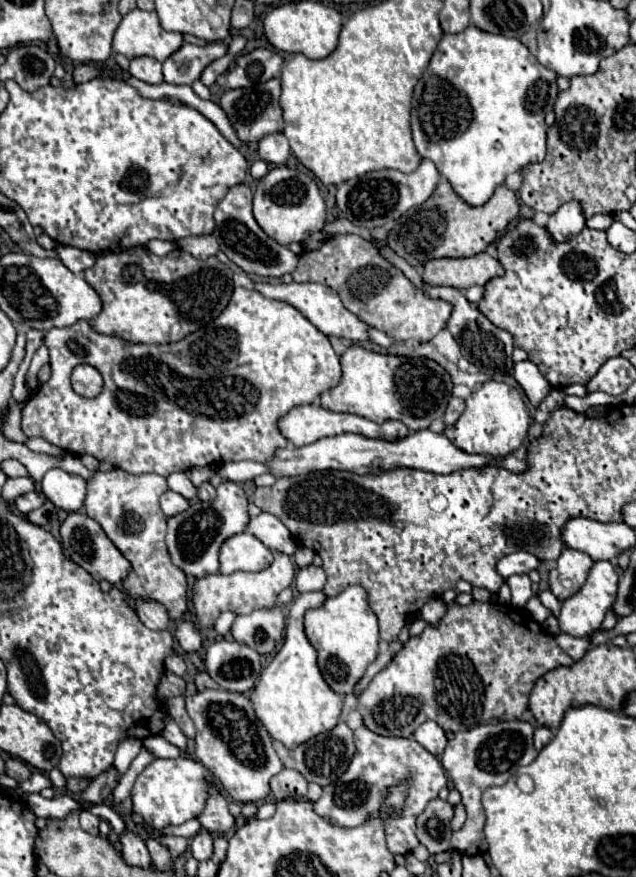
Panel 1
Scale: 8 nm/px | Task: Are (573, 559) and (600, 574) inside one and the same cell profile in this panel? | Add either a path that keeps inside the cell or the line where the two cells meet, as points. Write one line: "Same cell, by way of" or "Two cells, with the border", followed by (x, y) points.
Two cells, with the border (562, 603), (581, 590), (596, 561)

